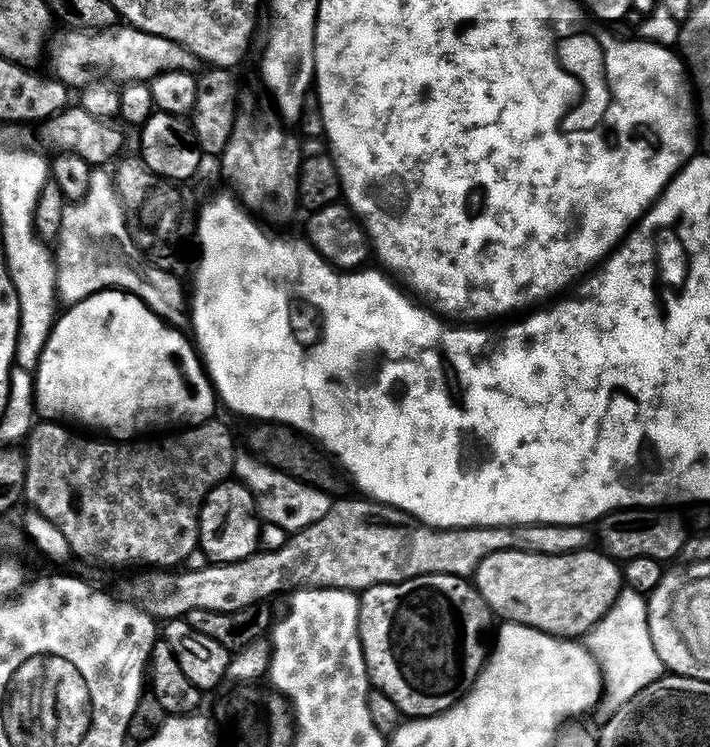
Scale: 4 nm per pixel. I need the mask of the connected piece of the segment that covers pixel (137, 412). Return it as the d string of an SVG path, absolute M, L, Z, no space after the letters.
M105 290L96 292L93 296L86 297L82 302L71 305L67 311L68 313L65 316L63 313L57 319L48 339L46 350L40 359L40 367L34 373L36 382L36 410L45 421L59 422L65 426L75 426L77 429L87 430L92 434L103 434L105 437L111 438L116 442L132 442L144 433L156 434L161 430L180 430L185 426L206 424L217 415L218 393L202 363L201 357L198 355L197 349L194 347L193 341L189 337L188 341L181 329L172 327L171 324L165 322L158 314L154 314L154 310L147 308L137 296L133 296L131 292Z

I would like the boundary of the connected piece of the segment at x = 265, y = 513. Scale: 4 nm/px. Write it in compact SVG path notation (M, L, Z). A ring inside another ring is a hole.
M237 455L234 476L239 483L252 491L255 507L263 523L282 526L282 530L295 534L324 518L332 508L334 500L329 493L320 492L311 484L303 484L301 480L295 480L292 476L278 471L277 468L272 468L255 455L247 455Z

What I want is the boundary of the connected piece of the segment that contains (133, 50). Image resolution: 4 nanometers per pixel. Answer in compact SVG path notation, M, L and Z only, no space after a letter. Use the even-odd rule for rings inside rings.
M131 26L99 32L72 30L67 34L69 36L61 42L56 52L54 74L73 89L83 90L97 82L111 82L116 86L142 84L167 72L195 73L198 68L196 56L178 42L140 32Z

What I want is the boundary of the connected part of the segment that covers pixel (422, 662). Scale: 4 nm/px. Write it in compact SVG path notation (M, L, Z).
M434 574L397 584L379 584L373 588L365 588L358 597L360 642L371 687L386 694L386 698L390 698L390 702L398 706L401 717L437 716L457 703L461 693L476 683L486 663L484 635L492 620L494 621L494 613L475 583L462 576Z

